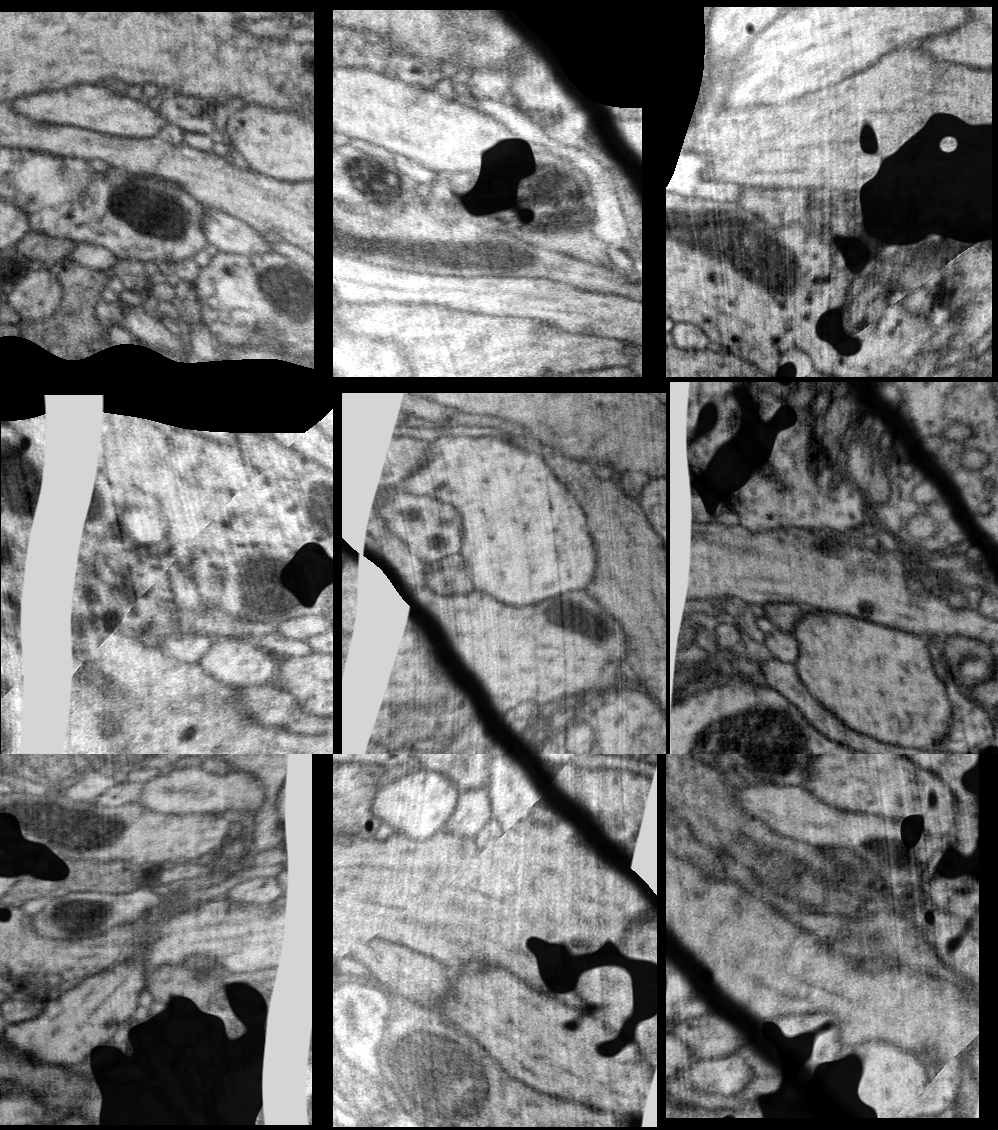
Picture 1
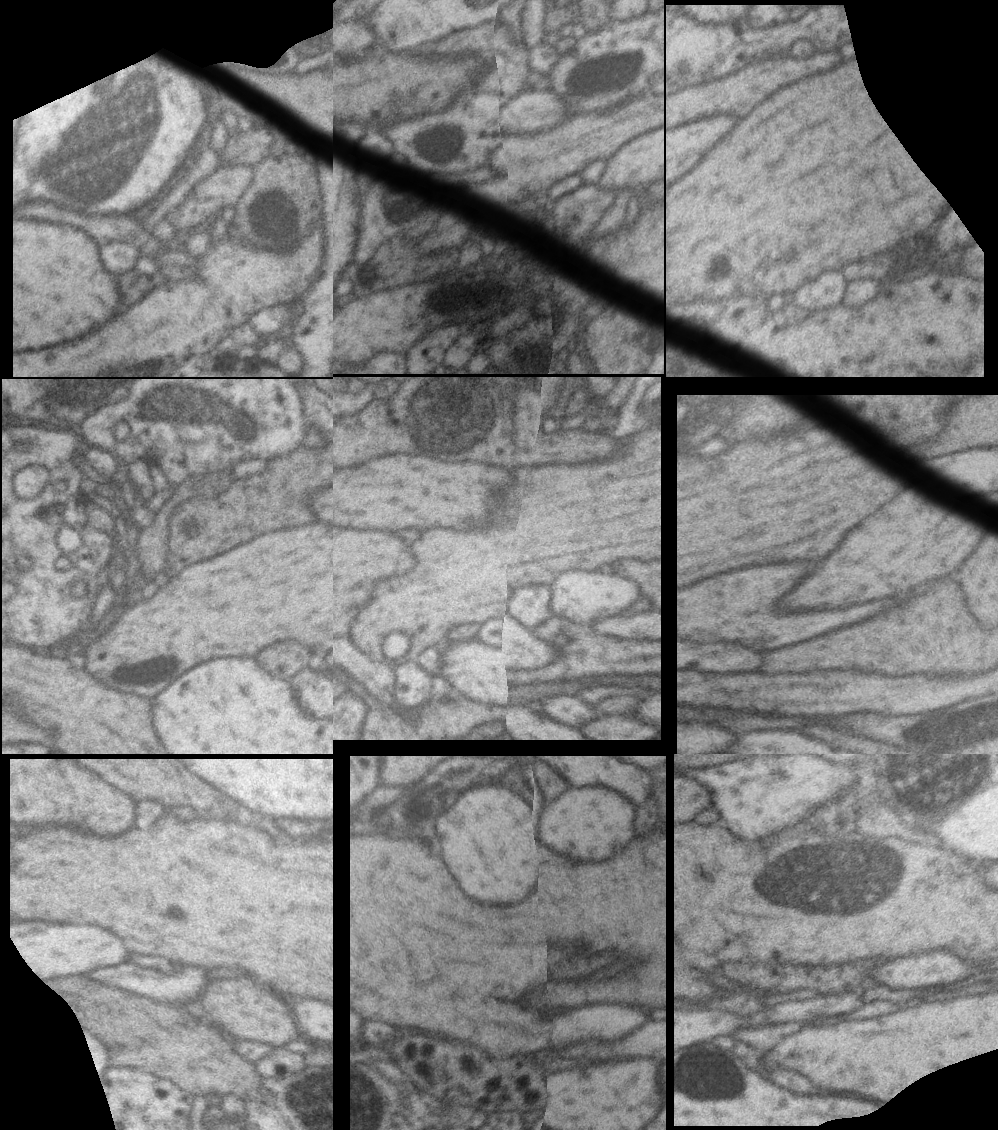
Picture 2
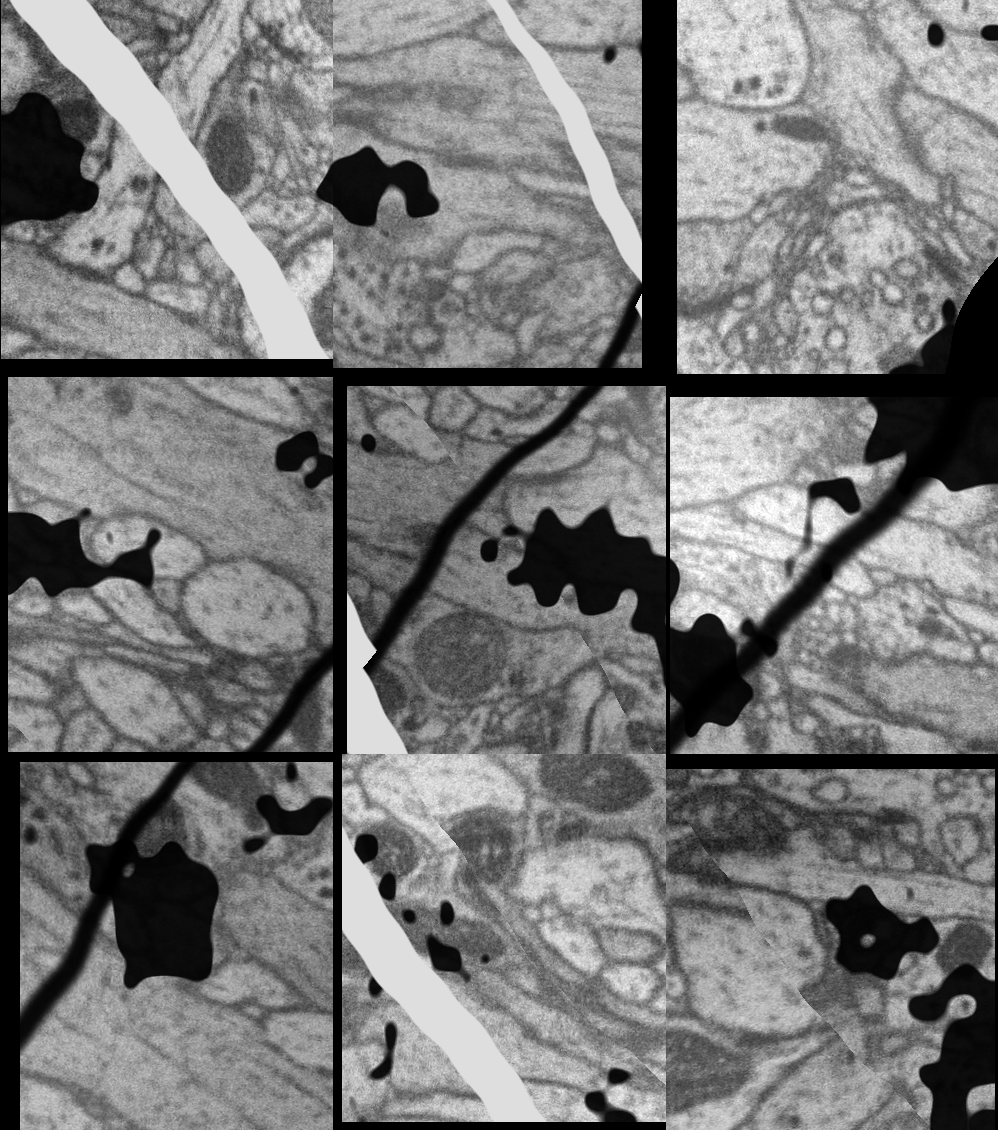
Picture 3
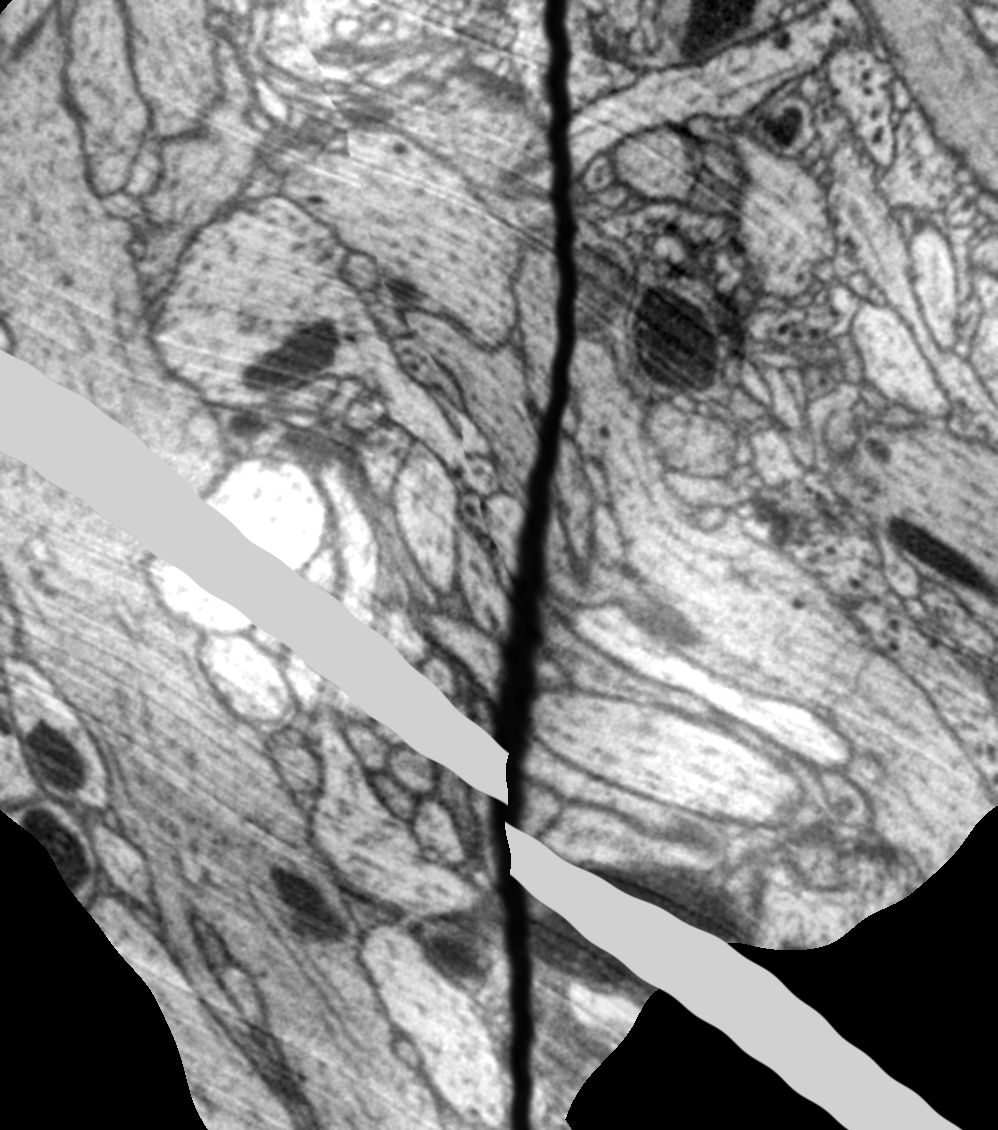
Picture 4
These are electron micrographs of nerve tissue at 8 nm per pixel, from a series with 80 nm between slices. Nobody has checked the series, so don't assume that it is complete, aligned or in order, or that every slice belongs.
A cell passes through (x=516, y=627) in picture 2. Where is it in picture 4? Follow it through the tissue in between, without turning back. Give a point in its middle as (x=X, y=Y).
(x=427, y=502)

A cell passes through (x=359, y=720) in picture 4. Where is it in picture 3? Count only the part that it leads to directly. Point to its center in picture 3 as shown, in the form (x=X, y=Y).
(x=82, y=604)

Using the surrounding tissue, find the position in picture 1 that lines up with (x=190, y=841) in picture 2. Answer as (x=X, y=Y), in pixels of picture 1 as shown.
(x=606, y=451)

